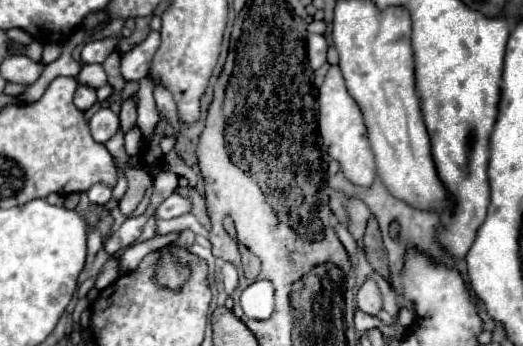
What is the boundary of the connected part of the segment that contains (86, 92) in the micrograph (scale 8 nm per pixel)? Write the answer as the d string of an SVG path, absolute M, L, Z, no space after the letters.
M79 84L77 86L77 92L75 92L75 106L79 108L79 110L89 110L95 102L97 102L97 94L95 94L97 90L95 88L91 88L91 86L85 86L85 84Z

